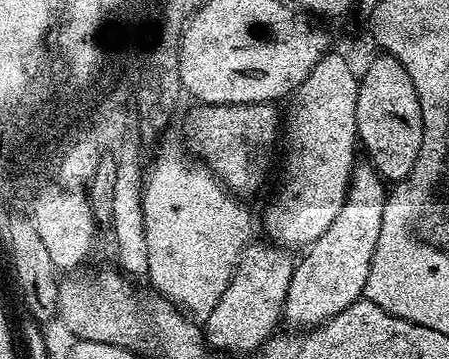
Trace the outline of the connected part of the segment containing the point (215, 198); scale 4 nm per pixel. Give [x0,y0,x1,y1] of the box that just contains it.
[142,146,251,307]

